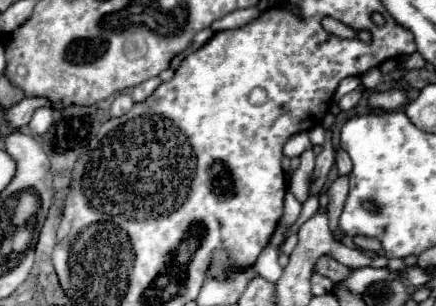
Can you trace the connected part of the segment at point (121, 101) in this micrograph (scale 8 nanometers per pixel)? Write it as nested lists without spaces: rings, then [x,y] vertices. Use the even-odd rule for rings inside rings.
[[[121,93],[115,97],[113,105],[111,105],[111,117],[121,117],[125,115],[129,109],[133,107],[133,99],[127,93]]]

